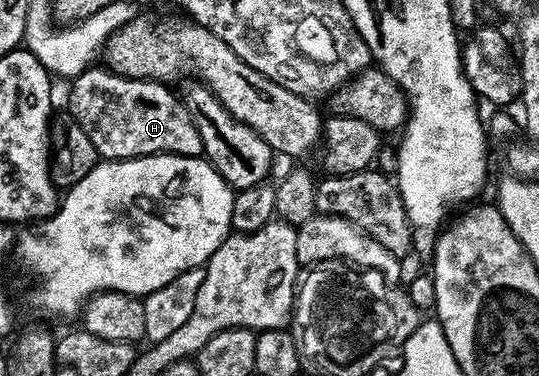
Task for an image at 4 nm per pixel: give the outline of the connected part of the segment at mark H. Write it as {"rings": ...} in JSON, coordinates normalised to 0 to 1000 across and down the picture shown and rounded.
{"rings":[[[163,181],[154,197],[135,210],[130,239],[130,285],[126,301],[148,330],[176,386],[178,404],[197,426],[228,420],[271,420],[278,410],[332,410],[343,420],[365,420],[375,410],[371,351],[349,309],[349,287],[336,258],[321,250],[314,226],[280,218],[275,207],[232,207],[213,197],[202,181],[174,186]]]}

